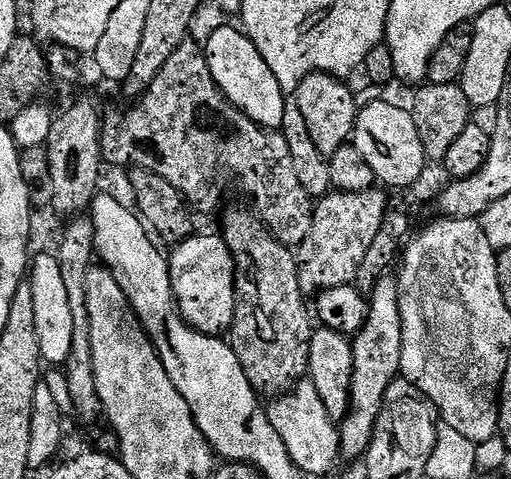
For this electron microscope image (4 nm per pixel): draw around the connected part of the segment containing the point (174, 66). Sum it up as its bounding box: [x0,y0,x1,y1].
[102,43,315,247]

